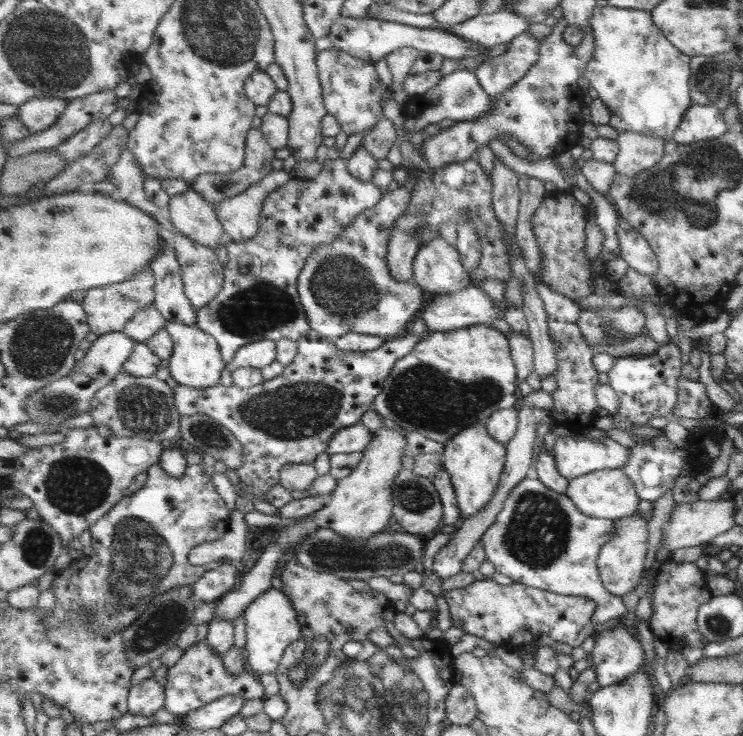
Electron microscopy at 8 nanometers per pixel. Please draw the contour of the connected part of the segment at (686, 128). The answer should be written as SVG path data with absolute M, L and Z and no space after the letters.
M691 102L683 118L671 135L672 141L680 145L717 138L725 132L722 114L715 106L699 106Z

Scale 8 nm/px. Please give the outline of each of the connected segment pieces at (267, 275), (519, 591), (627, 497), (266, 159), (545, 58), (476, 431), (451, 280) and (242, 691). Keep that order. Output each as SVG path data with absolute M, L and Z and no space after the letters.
M342 158L325 159L319 174L313 179L295 179L278 186L265 199L259 223L259 232L243 242L228 239L225 243L228 253L228 263L225 269L224 289L204 308L196 312L197 326L207 331L220 344L224 362L229 366L237 356L237 352L253 342L265 340L269 330L281 328L281 332L289 340L299 341L307 336L312 328L308 315L299 300L297 278L307 262L321 245L328 245L340 239L350 224L367 209L375 205L384 196L384 191L373 184L353 176L348 169L348 161Z
M493 579L475 581L467 588L443 592L452 626L464 629L469 634L480 636L496 645L514 649L523 648L545 634L555 641L573 648L581 646L595 632L593 624L593 600L577 596L563 596L543 591L522 582L503 586Z
M619 469L594 470L570 481L566 492L576 503L577 508L593 518L607 518L609 520L622 519L637 512L637 498L635 487L631 479Z
M252 128L246 142L244 165L229 174L201 174L196 178L193 189L214 206L222 200L245 192L253 184L259 184L274 171L276 158L274 149L260 128Z
M563 20L554 25L553 32L540 40L540 57L535 66L513 88L492 99L493 110L474 121L458 121L441 129L435 136L426 138L420 157L437 169L455 162L476 158L477 150L493 142L497 136L512 136L528 146L536 158L544 159L554 154L570 151L580 144L583 124L588 120L584 107L586 90L579 88L579 80L593 58L595 39L593 31L585 33L579 45L565 42Z
M486 422L471 425L448 440L441 460L444 468L451 475L463 519L485 510L495 497L504 474L507 457L506 446L497 442L497 439L489 432Z
M440 235L420 247L414 262L414 282L429 295L456 293L473 284L460 252Z
M203 639L197 641L184 651L183 656L174 667L167 670L166 675L166 703L164 708L173 715L182 716L200 709L202 706L215 702L220 698L229 696L242 696L245 700L259 700L268 697L265 687L257 680L255 676L249 674L249 671L243 671L239 674L231 674L222 656L212 649L212 646Z

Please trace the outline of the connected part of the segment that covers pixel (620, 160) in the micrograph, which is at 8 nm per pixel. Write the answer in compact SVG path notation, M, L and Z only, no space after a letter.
M618 132L614 141L617 143L618 151L612 165L617 174L626 177L632 177L635 173L651 169L653 165L657 164L663 154L664 140L659 137L634 132Z

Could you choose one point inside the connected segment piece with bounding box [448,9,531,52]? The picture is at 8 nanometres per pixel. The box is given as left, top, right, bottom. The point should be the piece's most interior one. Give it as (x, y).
(494, 31)

